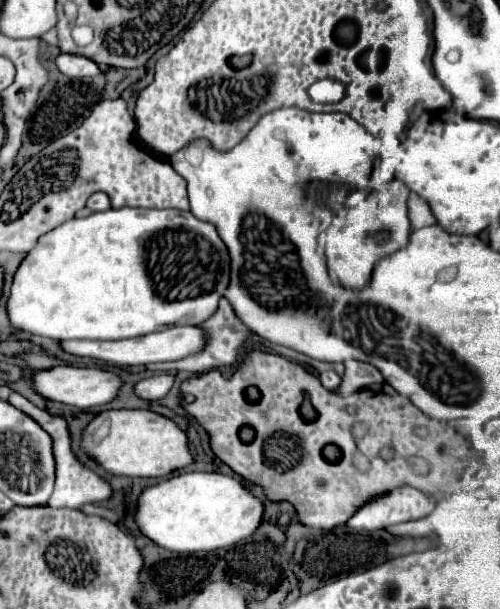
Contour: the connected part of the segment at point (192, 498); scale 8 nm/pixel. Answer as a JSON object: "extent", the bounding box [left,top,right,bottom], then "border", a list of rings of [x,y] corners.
{"extent":[133,472,263,554],"border":[[[185,472],[145,488],[137,502],[133,520],[141,536],[163,550],[179,554],[211,552],[251,536],[261,524],[263,504],[237,480],[215,472]]]}

